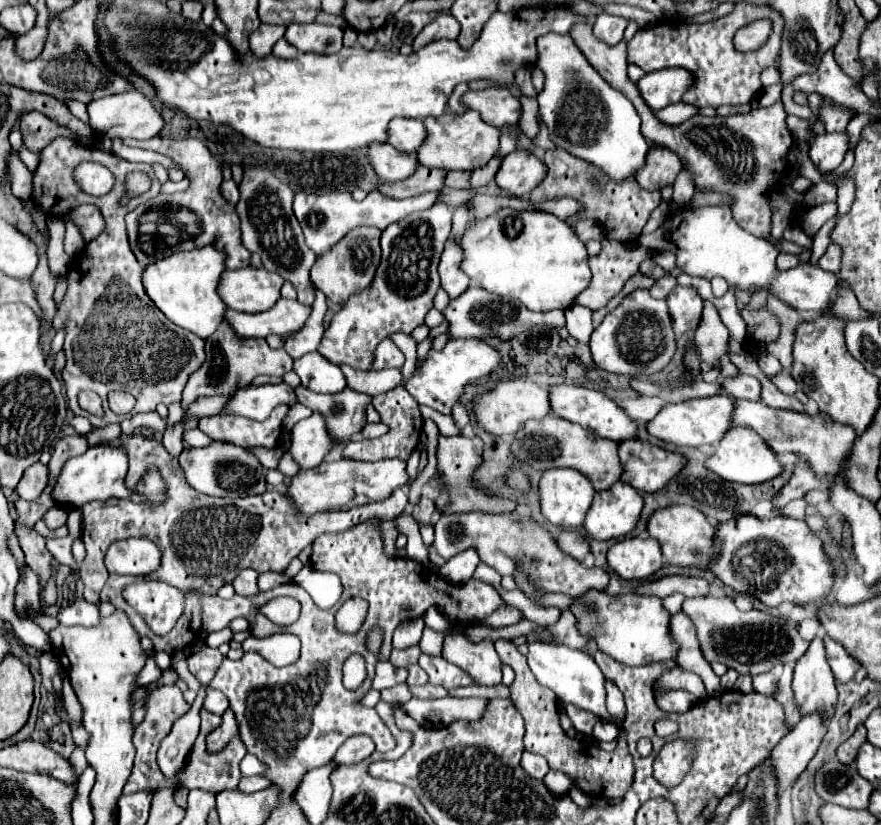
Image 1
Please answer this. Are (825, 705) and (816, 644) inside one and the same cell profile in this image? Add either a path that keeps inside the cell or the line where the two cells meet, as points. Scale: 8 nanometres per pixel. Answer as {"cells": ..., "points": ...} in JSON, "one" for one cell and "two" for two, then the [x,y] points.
{"cells":"one","points":[[818,675]]}

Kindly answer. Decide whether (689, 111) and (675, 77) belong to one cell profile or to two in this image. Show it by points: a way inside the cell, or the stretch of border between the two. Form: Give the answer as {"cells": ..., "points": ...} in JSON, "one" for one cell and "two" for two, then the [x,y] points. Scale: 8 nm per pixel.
{"cells":"two","points":[[656,112],[659,112],[661,109],[667,108],[667,105],[682,102]]}

